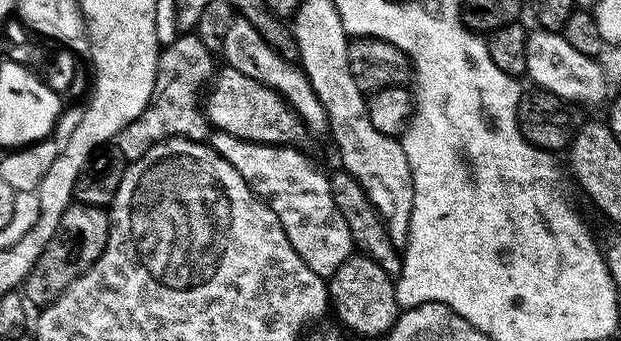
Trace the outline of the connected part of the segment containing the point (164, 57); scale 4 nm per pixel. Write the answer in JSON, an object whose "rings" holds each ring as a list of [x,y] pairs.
{"rings":[[[186,33],[180,40],[164,47],[158,53],[155,86],[147,107],[139,118],[123,128],[115,143],[129,162],[137,160],[161,140],[171,136],[187,137],[193,141],[206,141],[211,134],[211,125],[199,107],[197,92],[212,79],[214,53],[207,50],[196,33]]]}

